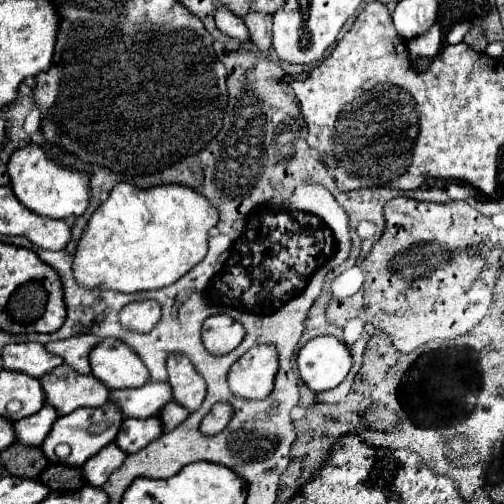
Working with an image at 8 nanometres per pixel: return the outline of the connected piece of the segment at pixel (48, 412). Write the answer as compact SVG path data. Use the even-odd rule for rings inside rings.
M44 405L38 413L24 417L20 421L14 421L14 437L16 441L20 441L20 445L42 445L44 437L48 435L56 419L58 419L56 411Z

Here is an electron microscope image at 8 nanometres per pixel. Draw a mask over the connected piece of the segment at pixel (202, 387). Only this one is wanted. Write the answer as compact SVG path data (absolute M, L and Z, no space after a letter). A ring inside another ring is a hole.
M170 355L166 361L168 383L172 385L172 401L184 405L188 411L196 411L206 397L206 383L196 373L192 363L184 355Z

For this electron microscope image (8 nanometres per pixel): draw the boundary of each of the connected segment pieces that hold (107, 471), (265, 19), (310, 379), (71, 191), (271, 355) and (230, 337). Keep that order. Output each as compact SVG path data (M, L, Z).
M110 443L96 457L92 457L84 463L82 477L88 485L102 487L108 481L108 477L112 475L112 471L116 471L122 465L124 459L126 459L126 453Z
M250 13L244 17L250 31L250 41L258 51L268 51L272 45L272 17L264 13Z
M328 335L308 341L296 357L298 377L316 395L340 385L350 367L350 349L336 337Z
M26 145L12 153L8 161L10 187L18 201L36 215L50 219L76 219L88 207L88 177L80 171L68 171L50 161L46 151L38 145Z
M256 345L244 353L228 371L228 387L238 399L266 399L278 371L278 357L272 345Z
M212 315L202 325L202 343L216 357L234 351L242 339L244 327L228 315Z

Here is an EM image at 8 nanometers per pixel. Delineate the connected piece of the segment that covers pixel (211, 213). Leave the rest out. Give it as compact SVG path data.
M128 183L116 185L108 199L90 217L74 253L72 273L80 287L92 291L120 291L138 293L150 289L162 289L176 283L196 263L200 263L208 251L208 231L218 223L218 213L208 199L182 185L160 185L152 189L136 189Z

